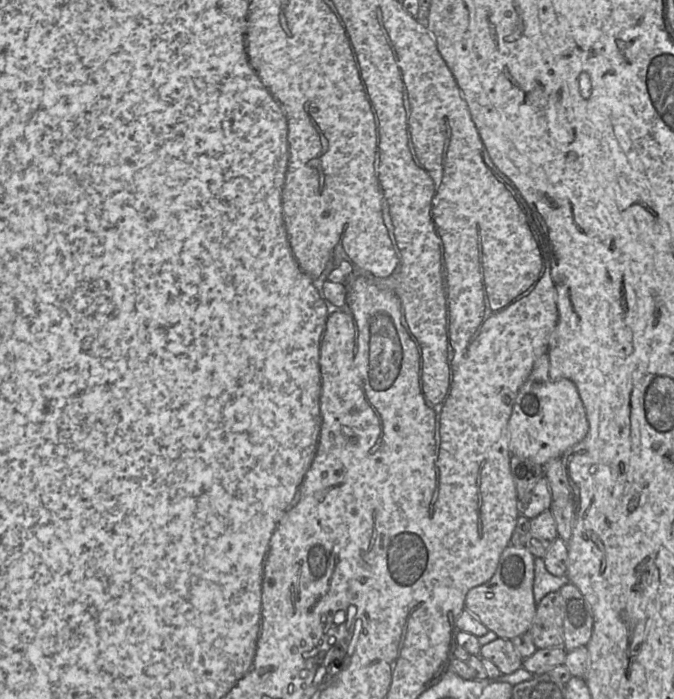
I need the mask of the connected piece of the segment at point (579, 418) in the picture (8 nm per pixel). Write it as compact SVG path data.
M544 353L518 391L508 421L511 455L546 465L582 441L589 429L586 411L576 388L569 379L553 379L549 373L549 356Z

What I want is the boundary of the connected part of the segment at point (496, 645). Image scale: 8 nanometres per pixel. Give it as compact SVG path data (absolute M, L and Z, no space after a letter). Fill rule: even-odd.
M499 637L483 644L480 656L493 662L503 675L513 673L523 664L523 658L515 650L511 640Z

